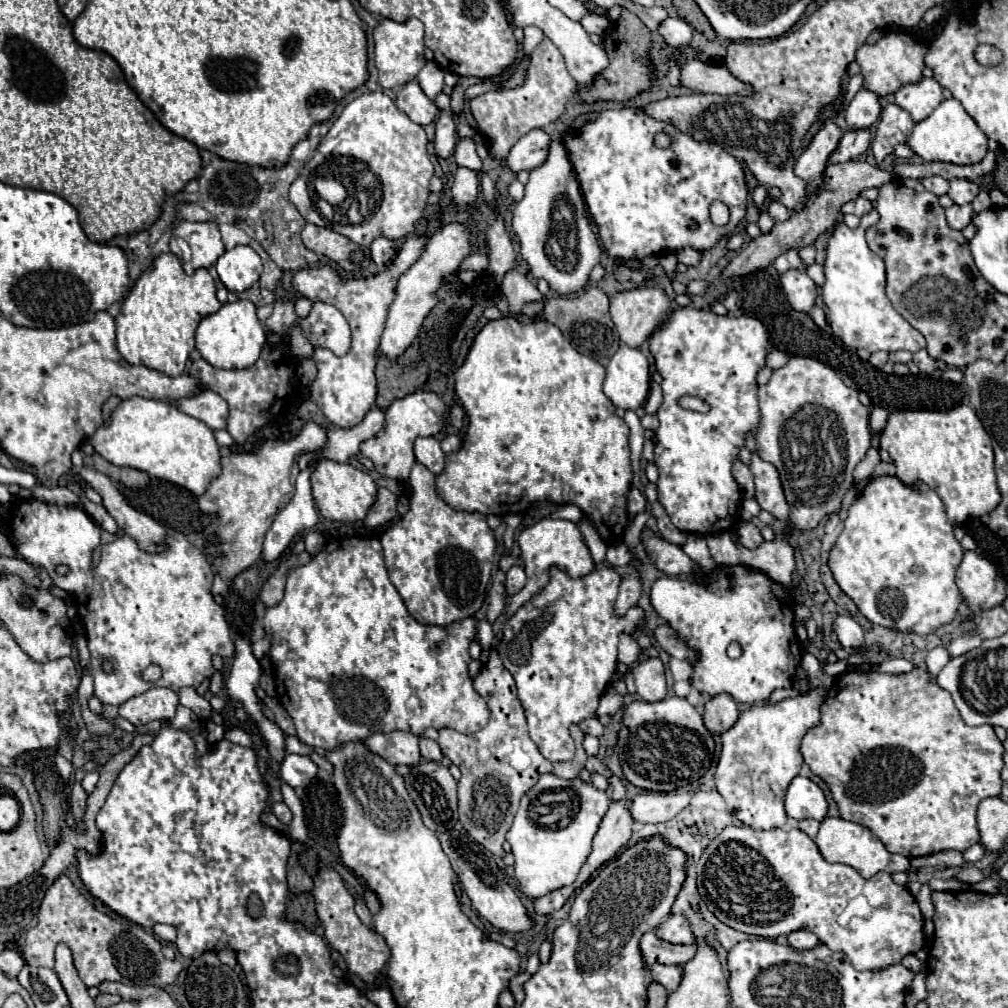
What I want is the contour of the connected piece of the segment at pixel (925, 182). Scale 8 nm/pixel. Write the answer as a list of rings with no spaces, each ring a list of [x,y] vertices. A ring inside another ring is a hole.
[[[930,176],[930,178],[922,178],[920,180],[922,186],[930,192],[934,192],[936,196],[942,196],[948,192],[948,180],[944,180],[942,176]]]

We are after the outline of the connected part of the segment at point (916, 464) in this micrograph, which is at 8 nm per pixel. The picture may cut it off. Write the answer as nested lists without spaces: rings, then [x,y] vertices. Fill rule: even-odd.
[[[960,404],[948,412],[938,410],[898,410],[888,416],[880,434],[880,448],[886,448],[896,466],[896,478],[906,486],[926,484],[944,502],[946,518],[952,526],[962,526],[968,518],[992,512],[1000,502],[994,476],[992,440],[976,412]]]

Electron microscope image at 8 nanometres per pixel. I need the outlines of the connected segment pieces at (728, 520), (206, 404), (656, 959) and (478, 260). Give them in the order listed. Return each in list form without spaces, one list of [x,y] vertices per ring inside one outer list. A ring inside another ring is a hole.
[[[680,308],[660,324],[650,336],[650,352],[656,360],[656,370],[662,374],[664,402],[656,416],[660,426],[656,430],[654,462],[658,466],[660,478],[658,502],[666,508],[672,524],[682,532],[724,532],[730,530],[738,520],[740,510],[740,488],[732,476],[732,464],[740,456],[740,448],[748,434],[758,432],[758,372],[766,366],[766,356],[770,350],[770,338],[764,324],[752,316],[718,316],[714,312],[704,312],[698,308]],[[686,394],[700,396],[710,404],[708,414],[696,414],[684,410],[678,400]]]
[[[198,390],[194,398],[178,398],[178,402],[172,402],[182,410],[184,414],[198,418],[212,430],[222,430],[226,428],[226,418],[228,418],[228,404],[214,394],[212,390]]]
[[[646,932],[640,938],[640,952],[642,952],[642,960],[650,966],[650,964],[684,964],[694,956],[694,946],[676,946],[676,944],[668,944],[662,942],[660,938],[656,938],[654,932]]]
[[[470,254],[458,268],[458,272],[464,272],[464,270],[474,270],[474,272],[484,272],[488,266],[488,256],[486,254]]]

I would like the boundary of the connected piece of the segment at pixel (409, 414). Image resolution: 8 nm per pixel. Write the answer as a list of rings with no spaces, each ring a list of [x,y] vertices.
[[[416,390],[414,394],[408,394],[400,400],[394,400],[386,410],[386,422],[384,428],[370,440],[364,440],[360,446],[360,452],[374,462],[376,472],[380,472],[386,478],[392,480],[406,480],[410,474],[412,464],[416,462],[412,444],[418,436],[434,436],[444,428],[446,418],[446,406],[434,392]]]

